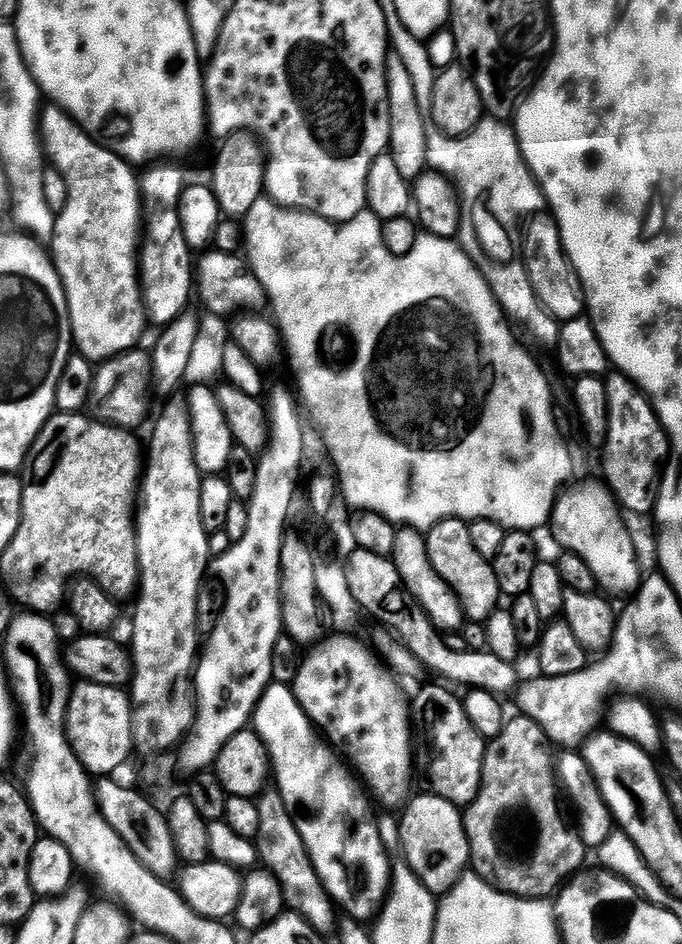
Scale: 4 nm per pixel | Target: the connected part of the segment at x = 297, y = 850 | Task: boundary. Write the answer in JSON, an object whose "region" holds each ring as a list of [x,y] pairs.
{"region":[[[269,790],[261,796],[255,797],[257,820],[260,823],[259,829],[254,837],[254,843],[258,853],[258,860],[261,865],[275,879],[275,883],[282,889],[289,888],[299,903],[307,903],[305,897],[317,896],[322,889],[320,880],[316,876],[312,860],[308,856],[306,846],[296,829],[296,822],[288,813],[288,807],[284,805],[284,799],[279,792]]]}

